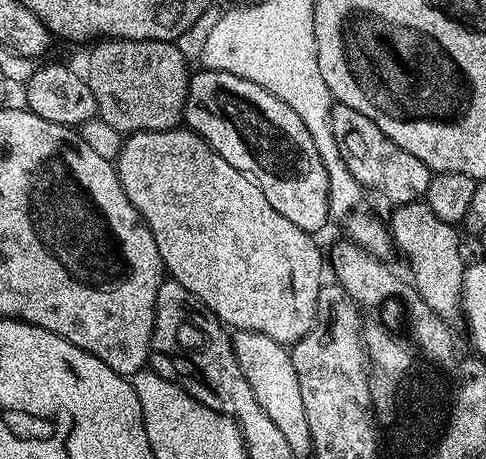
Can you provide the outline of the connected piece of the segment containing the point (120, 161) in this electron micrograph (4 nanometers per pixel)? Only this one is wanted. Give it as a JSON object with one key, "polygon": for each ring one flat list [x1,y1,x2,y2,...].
{"polygon":[[178,126,176,128,170,128,168,132,135,132,124,137,121,152,117,156,115,161,115,167,117,170,117,177,119,182,123,186,123,190,127,194,127,198,131,202,131,206,135,206,137,213,141,215,142,221,149,227,151,234,155,238,155,246,159,246,159,254,161,255,161,263,163,265,164,271,168,273,170,277,174,280,178,280,183,286,187,286,187,290,191,290,191,294,195,294,198,298,203,301,211,311,220,318,221,323,228,326,230,329,236,330,238,332,254,332,255,334,267,334,267,338,275,338,275,342,286,346,292,346,297,343,298,340,303,338,303,334,307,334,307,330,311,330,311,326,317,320,317,315,315,314,315,306,319,302,319,290,321,289,323,283,323,277,321,277,321,260,323,264,323,252,317,249,317,244,312,235,303,230,299,230,299,226,295,226,295,222,287,222,287,218,283,218,283,214,279,214,279,210,275,210,275,206,271,206,271,202,267,202,267,194,263,194,263,190,260,186,253,181,245,173,240,172,235,166,231,166,231,162,224,160,221,155,219,155,215,149,211,147,210,144,204,140,203,137,195,135,194,132,186,130,184,127]]}

